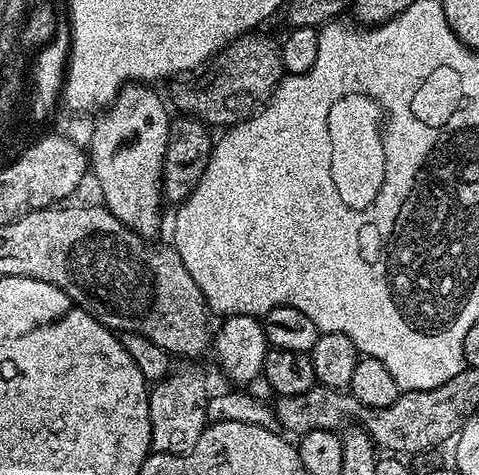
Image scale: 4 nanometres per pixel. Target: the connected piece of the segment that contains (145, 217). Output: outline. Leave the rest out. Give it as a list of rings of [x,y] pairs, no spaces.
[[[130,82],[113,99],[113,103],[96,117],[97,125],[89,136],[87,155],[91,165],[92,179],[97,179],[101,187],[104,207],[109,209],[121,224],[126,224],[133,232],[146,238],[153,238],[161,228],[161,200],[163,201],[163,181],[165,179],[165,155],[169,145],[171,127],[170,109],[152,92],[152,87],[141,82]]]

